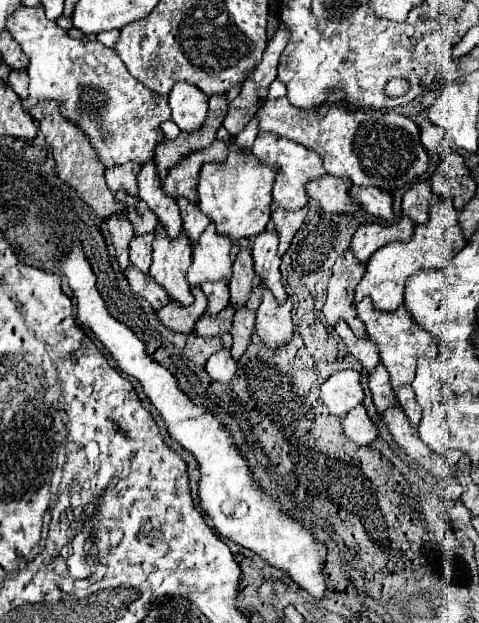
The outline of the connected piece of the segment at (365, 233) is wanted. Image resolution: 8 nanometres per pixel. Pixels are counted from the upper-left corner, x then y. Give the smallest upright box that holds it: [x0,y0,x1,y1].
[351,215,415,263]

